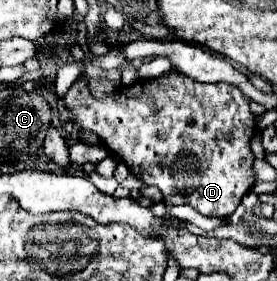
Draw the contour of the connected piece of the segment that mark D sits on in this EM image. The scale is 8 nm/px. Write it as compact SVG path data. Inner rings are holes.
M178 73L168 75L166 79L166 101L158 97L158 89L150 89L150 81L158 81L158 77L140 79L130 87L118 87L114 95L102 101L94 101L86 79L78 79L64 95L64 101L76 125L96 133L102 143L128 165L132 175L140 177L146 185L156 185L162 191L166 205L172 207L186 203L206 217L230 217L254 185L252 159L255 157L250 141L256 131L256 122L250 111L250 101L238 87L228 83L198 83L184 75L180 79Z

